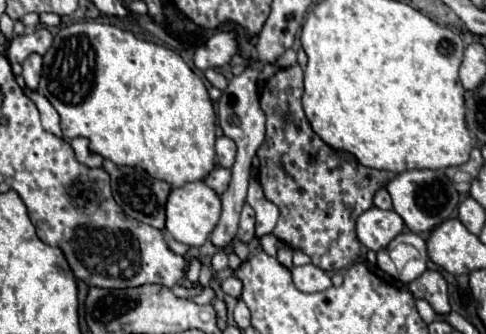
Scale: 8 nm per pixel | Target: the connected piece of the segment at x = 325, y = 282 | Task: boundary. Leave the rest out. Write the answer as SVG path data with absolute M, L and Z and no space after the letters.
M312 263L302 265L302 267L294 267L292 269L292 279L294 279L294 285L304 293L324 291L324 289L328 289L332 285L330 277Z

